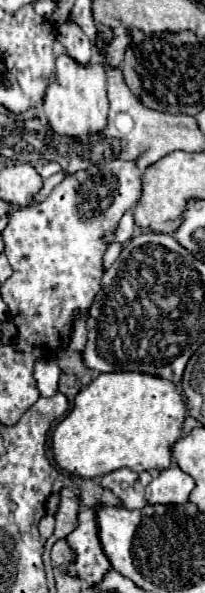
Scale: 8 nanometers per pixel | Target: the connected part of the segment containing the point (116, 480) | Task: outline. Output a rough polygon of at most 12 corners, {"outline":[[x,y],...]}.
{"outline":[[119,469],[99,485],[113,491],[125,509],[147,505],[151,475]]}

